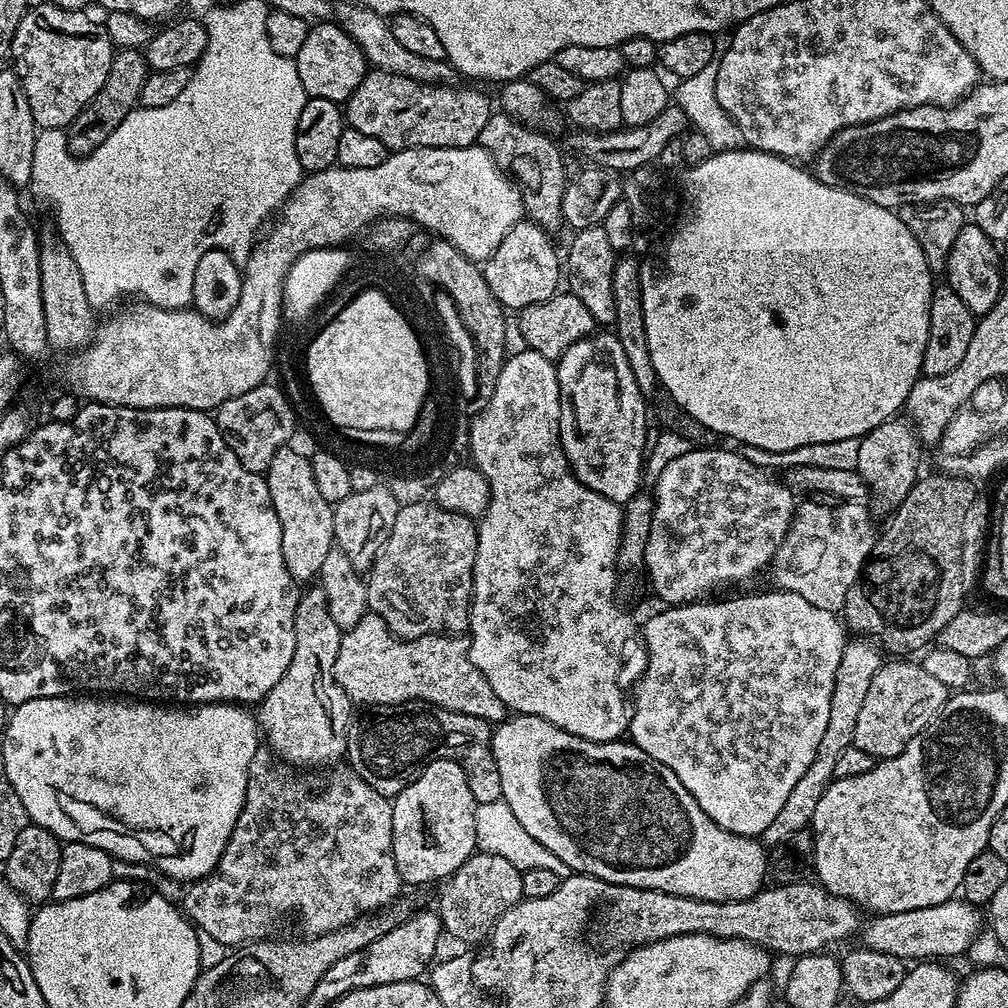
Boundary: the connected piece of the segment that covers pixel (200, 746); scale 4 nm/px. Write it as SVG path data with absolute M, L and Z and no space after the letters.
M55 696L38 698L11 709L4 732L3 779L18 790L22 806L26 806L29 821L53 832L62 842L86 842L106 850L117 860L129 860L135 864L148 864L171 880L195 882L216 869L218 858L230 840L234 822L242 814L242 802L246 802L246 786L250 762L258 747L258 720L247 707L239 704L202 704L199 706L165 706L160 702L129 702L124 698L73 698Z

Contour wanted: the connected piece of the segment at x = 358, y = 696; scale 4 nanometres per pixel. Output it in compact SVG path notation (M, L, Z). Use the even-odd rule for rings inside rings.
M371 610L358 618L358 626L347 629L340 637L338 658L334 662L336 681L356 706L370 704L407 704L423 702L442 706L446 710L454 710L462 714L477 716L489 722L500 722L505 719L506 709L503 702L494 694L487 682L482 678L468 680L466 669L466 640L460 634L437 634L423 636L417 640L401 640Z

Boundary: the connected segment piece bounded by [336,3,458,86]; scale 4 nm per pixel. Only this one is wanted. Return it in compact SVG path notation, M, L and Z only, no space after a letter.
M338 4L336 8L336 20L344 32L350 34L355 42L364 51L368 63L377 71L402 74L403 77L414 78L424 84L455 85L458 79L456 68L445 59L421 58L413 54L406 46L398 45L394 36L391 23L387 17L378 15L376 11L363 8L359 4Z

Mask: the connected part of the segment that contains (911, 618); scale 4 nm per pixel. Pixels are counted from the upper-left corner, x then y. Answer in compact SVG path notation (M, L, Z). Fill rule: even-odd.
M935 474L936 476L928 476L917 479L916 485L906 494L906 498L897 506L896 511L891 513L888 529L879 533L876 545L872 547L871 559L864 565L860 572L860 577L854 582L854 586L850 586L850 590L846 594L846 602L842 613L843 623L846 625L849 633L855 634L860 638L867 638L875 642L885 653L891 654L896 658L904 658L908 652L919 653L921 650L927 649L939 637L942 626L946 626L946 622L950 622L950 618L954 618L954 614L958 614L965 607L964 599L968 596L972 584L977 583L978 573L982 568L982 545L986 540L986 531L984 527L990 521L990 500L987 495L984 496L975 488L971 479L962 476L949 476L947 474Z

